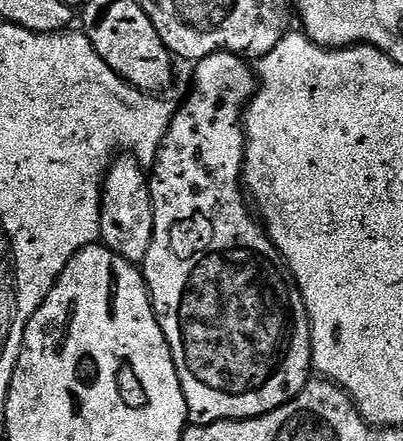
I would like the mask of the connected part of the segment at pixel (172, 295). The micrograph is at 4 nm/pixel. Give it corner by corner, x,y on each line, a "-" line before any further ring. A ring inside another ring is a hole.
215,53
206,59
195,62
194,69
196,74
192,77
192,90
188,93
188,98
172,114
172,122
166,131
166,135
162,139
162,143
158,147
158,155
156,161
150,166
150,180
148,190
152,196
152,206
154,207
154,239
150,239
150,251
146,255
142,266
144,274
144,283
148,286
148,295
152,298
152,309
156,313
158,323
162,327
162,335
166,335
166,343
172,352
172,362
178,371
178,379
182,387
182,395
186,399
186,407
188,408
188,419
192,425
209,425
210,423
218,423
219,421
243,421
246,417
261,417
270,411
274,411
278,407
282,407
290,399
294,399
294,395
298,395
302,391
302,387
306,387
306,383
310,380
310,374
313,372
312,367
312,336
310,335
310,323
306,315
306,303
302,303
302,291
298,291
294,275
290,271
290,267
284,262
284,256
278,251
278,247
274,247
274,243
268,238
268,230
264,228
259,216
254,212
253,206
250,204
249,198
246,196
245,186
242,184
244,175
244,147
246,138
244,136
244,115
248,107
249,101
256,95
258,88
258,77
252,69
247,65
249,62
245,60
239,53

